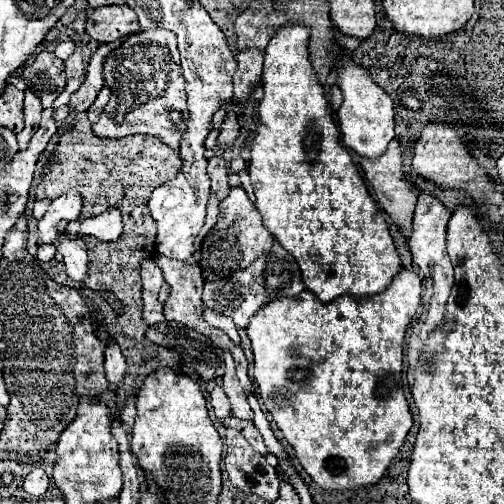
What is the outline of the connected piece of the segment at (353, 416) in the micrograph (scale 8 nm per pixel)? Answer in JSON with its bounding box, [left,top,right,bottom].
[246,270,422,490]

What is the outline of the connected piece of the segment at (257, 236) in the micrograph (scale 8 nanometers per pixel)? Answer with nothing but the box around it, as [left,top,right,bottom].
[200,186,274,278]

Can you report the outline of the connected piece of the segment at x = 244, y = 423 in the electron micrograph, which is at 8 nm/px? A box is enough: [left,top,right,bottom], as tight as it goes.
[222,416,268,456]

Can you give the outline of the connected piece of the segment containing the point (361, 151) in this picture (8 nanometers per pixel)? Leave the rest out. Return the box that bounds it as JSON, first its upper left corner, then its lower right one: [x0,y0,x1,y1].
[338,62,394,158]

